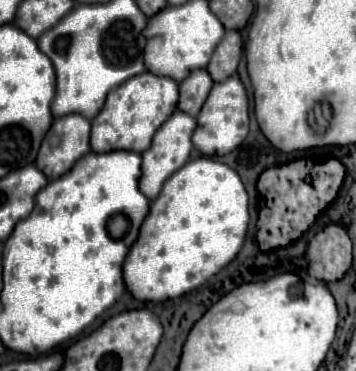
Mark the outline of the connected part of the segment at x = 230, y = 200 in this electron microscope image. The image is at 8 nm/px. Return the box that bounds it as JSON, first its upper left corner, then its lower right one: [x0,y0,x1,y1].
[122,157,248,301]

